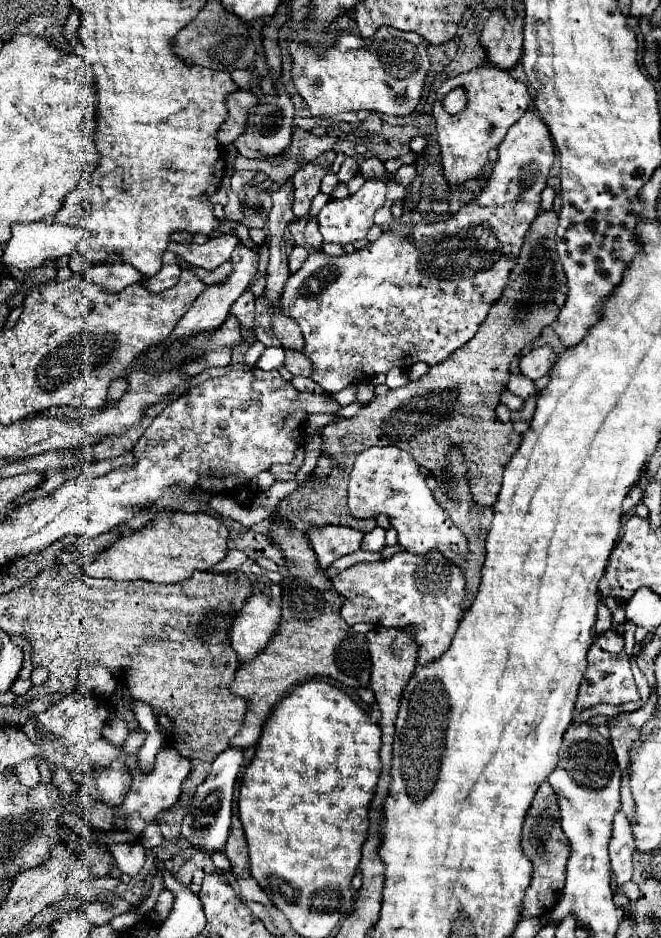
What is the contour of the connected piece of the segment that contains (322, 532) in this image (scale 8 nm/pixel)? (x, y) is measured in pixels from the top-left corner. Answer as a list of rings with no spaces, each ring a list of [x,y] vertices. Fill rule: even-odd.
[[[328,525],[322,529],[310,531],[310,541],[314,541],[314,553],[322,569],[332,565],[334,559],[340,559],[342,555],[358,551],[362,537],[364,533],[360,533],[358,529],[342,527],[342,525]]]

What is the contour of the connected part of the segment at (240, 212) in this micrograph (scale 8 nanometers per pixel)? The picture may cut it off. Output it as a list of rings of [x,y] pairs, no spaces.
[[[230,193],[228,197],[230,197],[230,199],[228,199],[226,207],[224,207],[224,215],[226,215],[226,219],[230,219],[230,221],[238,221],[238,219],[242,219],[242,217],[244,217],[244,205],[240,203],[238,195],[236,195],[236,193]]]

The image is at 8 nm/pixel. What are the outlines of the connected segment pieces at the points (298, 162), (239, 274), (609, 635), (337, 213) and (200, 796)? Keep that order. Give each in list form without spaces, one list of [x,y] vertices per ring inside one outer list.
[[[294,129],[292,133],[292,143],[284,151],[284,155],[274,157],[272,161],[264,159],[248,159],[238,155],[234,169],[236,170],[254,170],[264,173],[270,181],[274,183],[284,183],[288,177],[292,177],[302,165],[314,161],[326,151],[332,151],[336,143],[334,135],[324,135],[316,137],[310,131]]]
[[[238,243],[234,253],[232,253],[232,273],[220,281],[220,283],[214,283],[210,287],[206,287],[206,291],[200,293],[200,297],[192,303],[190,311],[178,321],[178,327],[174,329],[174,333],[170,335],[170,339],[178,339],[178,335],[194,335],[194,331],[208,331],[210,327],[218,327],[218,323],[222,323],[222,319],[226,319],[226,315],[230,313],[230,307],[232,303],[238,299],[238,295],[242,295],[244,289],[250,287],[254,275],[258,273],[258,259],[260,259],[260,251],[262,247],[258,249],[252,249],[252,247],[246,247],[244,243]]]
[[[608,629],[606,633],[600,633],[594,637],[594,643],[588,649],[588,669],[580,683],[578,701],[574,707],[574,715],[584,713],[590,707],[608,703],[608,705],[622,705],[622,703],[636,703],[640,701],[640,693],[632,675],[630,657],[624,651],[624,635],[620,635],[614,629]]]
[[[366,179],[364,185],[344,199],[330,199],[322,211],[318,213],[320,233],[326,243],[346,245],[346,243],[362,243],[366,233],[374,225],[374,213],[386,203],[386,181],[384,179]]]
[[[228,747],[226,751],[222,751],[214,759],[212,771],[206,777],[206,781],[202,785],[198,785],[198,789],[192,797],[192,803],[188,807],[188,815],[184,815],[182,837],[206,853],[224,851],[224,845],[228,839],[228,829],[230,829],[230,819],[232,819],[234,783],[236,783],[242,763],[244,763],[244,749],[242,747]]]

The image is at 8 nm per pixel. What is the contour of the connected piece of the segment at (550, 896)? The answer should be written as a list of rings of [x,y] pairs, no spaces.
[[[544,781],[540,785],[540,789],[536,791],[536,797],[532,801],[532,807],[528,809],[524,829],[522,829],[522,851],[532,861],[532,869],[534,869],[532,881],[524,895],[522,917],[542,917],[542,915],[550,913],[558,903],[556,897],[562,893],[564,879],[566,879],[564,877],[566,861],[570,857],[570,841],[560,827],[558,797],[548,781]]]

